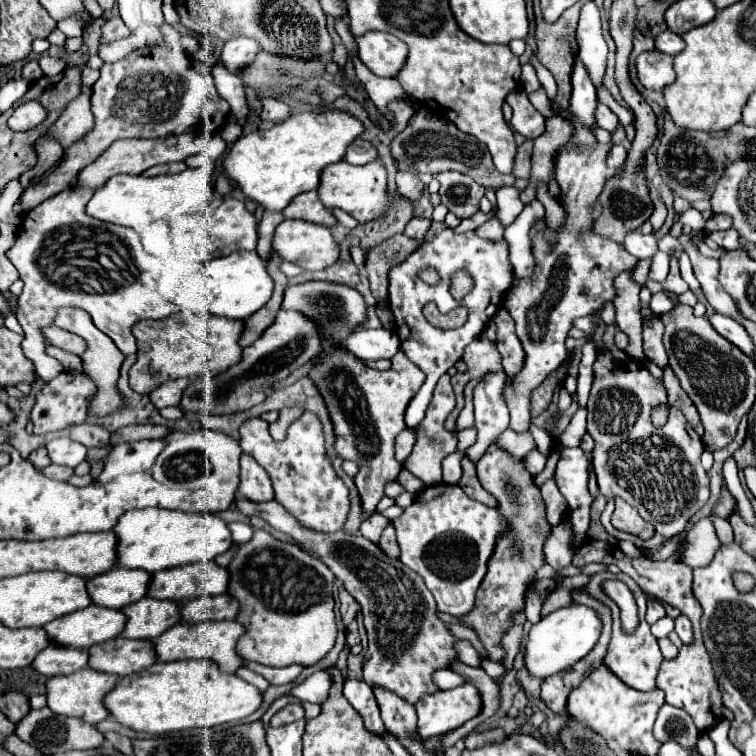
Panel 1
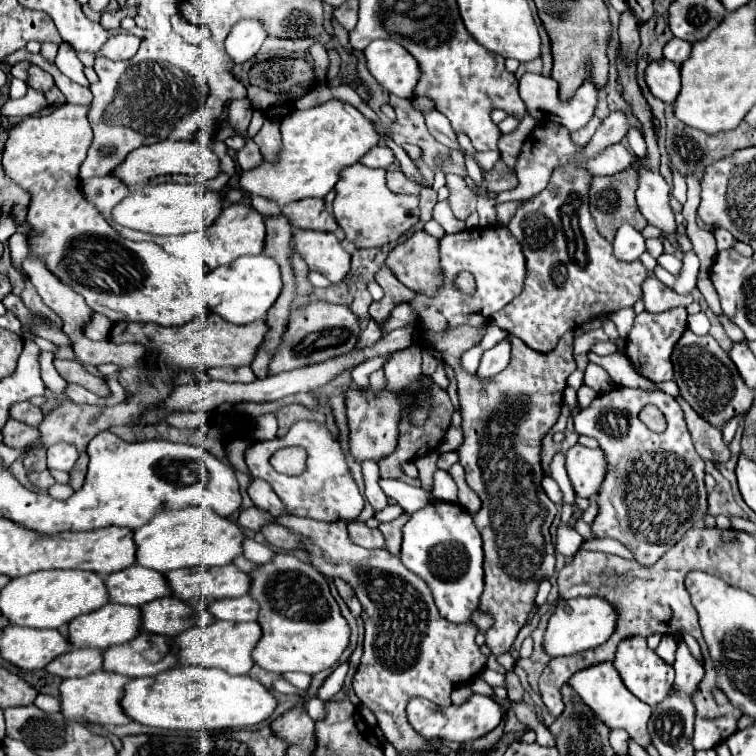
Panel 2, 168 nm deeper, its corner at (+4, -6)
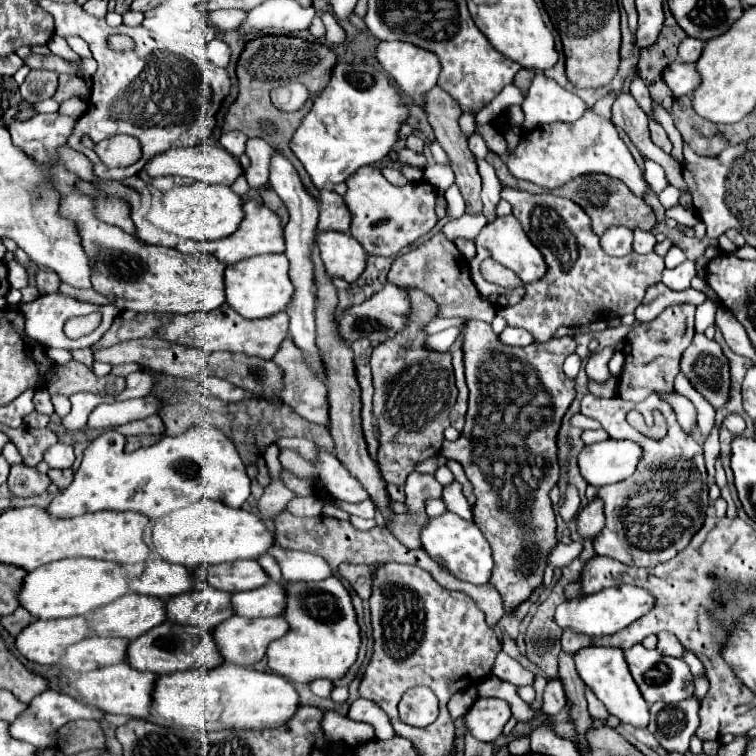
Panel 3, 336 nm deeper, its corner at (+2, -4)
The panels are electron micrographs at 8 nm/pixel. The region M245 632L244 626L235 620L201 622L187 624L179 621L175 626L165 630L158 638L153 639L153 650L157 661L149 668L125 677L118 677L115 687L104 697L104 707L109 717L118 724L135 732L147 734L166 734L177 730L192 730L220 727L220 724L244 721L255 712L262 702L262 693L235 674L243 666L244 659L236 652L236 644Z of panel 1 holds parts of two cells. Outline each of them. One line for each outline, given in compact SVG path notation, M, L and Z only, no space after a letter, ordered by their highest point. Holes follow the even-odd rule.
M235 620L201 622L200 624L179 621L158 638L153 639L153 650L157 661L211 660L217 664L220 672L235 672L243 666L244 659L237 654L236 644L244 632L244 626Z
M177 660L173 662L156 661L149 668L125 677L118 677L115 687L104 697L104 707L109 717L118 724L135 732L147 734L166 734L177 730L192 730L220 727L220 724L244 721L255 712L262 702L262 693L235 674L223 674L211 660Z

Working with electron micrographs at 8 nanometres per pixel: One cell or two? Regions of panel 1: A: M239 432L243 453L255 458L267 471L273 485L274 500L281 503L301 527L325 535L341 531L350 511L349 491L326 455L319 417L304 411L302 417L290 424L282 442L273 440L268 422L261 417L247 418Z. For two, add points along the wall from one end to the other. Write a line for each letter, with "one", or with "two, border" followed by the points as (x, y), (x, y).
A: one

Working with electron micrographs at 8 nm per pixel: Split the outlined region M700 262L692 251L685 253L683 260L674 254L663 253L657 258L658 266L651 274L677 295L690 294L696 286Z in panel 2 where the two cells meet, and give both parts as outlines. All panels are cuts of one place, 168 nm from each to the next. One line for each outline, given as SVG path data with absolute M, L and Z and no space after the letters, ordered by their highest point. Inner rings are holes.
M690 251L685 253L681 271L678 271L676 275L667 272L660 265L655 266L651 274L657 277L667 289L677 292L677 295L690 294L696 286L698 272L701 268L700 262L699 257Z
M663 253L659 258L657 258L658 265L673 275L676 275L678 271L681 271L682 261L683 260L677 258L676 255L669 253Z

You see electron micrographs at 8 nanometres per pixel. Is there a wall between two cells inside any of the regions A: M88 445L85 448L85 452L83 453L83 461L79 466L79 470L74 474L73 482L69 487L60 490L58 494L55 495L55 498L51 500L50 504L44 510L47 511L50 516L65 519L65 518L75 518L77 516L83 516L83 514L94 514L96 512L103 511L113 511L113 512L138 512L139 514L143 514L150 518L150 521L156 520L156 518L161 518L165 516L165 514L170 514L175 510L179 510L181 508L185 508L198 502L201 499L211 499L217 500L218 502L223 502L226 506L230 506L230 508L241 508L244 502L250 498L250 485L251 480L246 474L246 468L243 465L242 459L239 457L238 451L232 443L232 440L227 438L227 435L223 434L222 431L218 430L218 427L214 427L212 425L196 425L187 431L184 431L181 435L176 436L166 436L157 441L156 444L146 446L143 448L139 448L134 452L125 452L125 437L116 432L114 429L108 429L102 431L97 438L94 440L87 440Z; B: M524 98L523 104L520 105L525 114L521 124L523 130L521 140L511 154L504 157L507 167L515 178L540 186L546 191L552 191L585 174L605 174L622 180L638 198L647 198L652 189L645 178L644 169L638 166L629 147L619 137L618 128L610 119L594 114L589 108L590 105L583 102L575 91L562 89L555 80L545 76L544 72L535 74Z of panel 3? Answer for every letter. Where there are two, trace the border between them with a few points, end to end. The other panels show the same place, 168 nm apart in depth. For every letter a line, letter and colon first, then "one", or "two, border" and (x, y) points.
A: one
B: two, border (588, 107), (580, 117), (572, 122), (553, 121), (546, 124), (538, 124), (523, 131)

